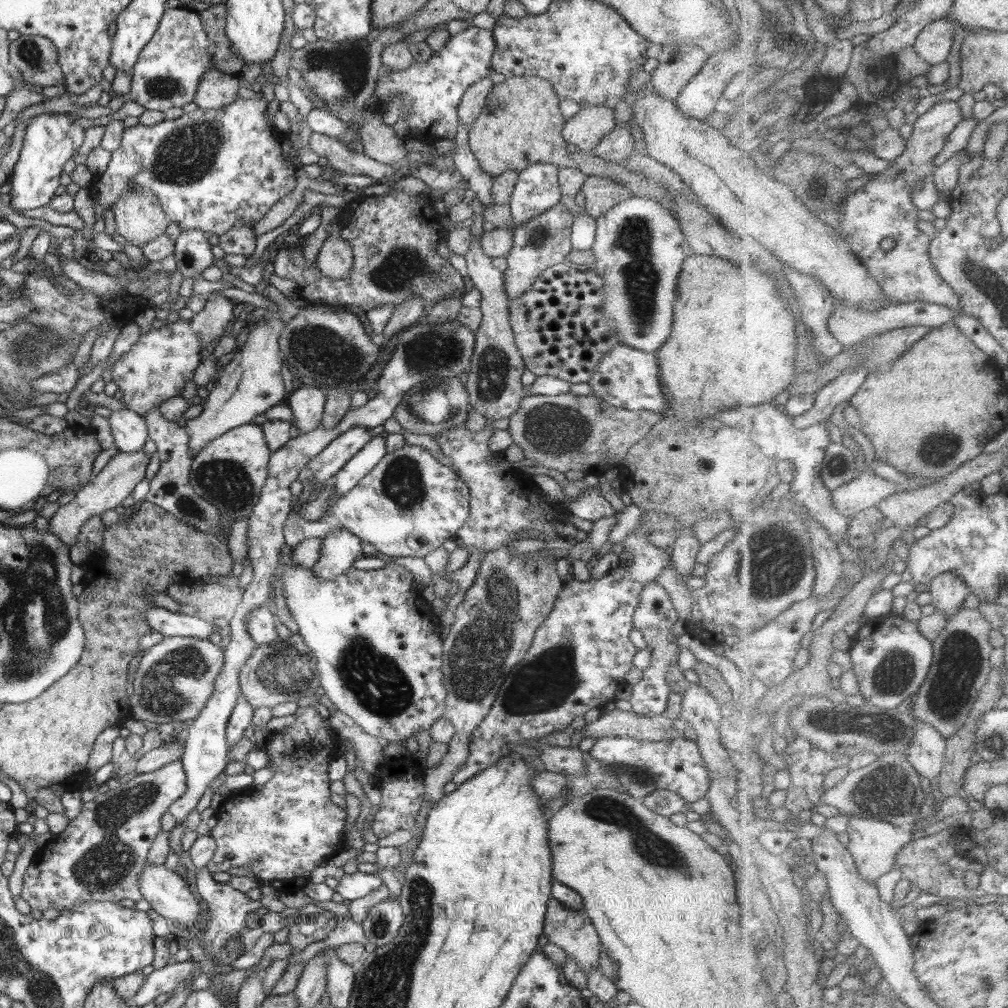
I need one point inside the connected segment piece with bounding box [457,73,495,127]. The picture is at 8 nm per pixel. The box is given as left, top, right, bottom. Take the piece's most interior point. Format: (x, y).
(474, 98)

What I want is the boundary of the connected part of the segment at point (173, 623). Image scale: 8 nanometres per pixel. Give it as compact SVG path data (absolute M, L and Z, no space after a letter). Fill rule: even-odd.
M150 607L145 612L148 624L164 637L187 636L208 639L213 626L200 618L172 612L164 607Z

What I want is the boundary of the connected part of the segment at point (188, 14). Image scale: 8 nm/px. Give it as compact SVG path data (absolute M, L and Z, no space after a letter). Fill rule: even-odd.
M167 7L156 33L146 43L131 70L131 87L125 98L144 106L145 110L160 112L192 102L203 74L214 67L209 51L211 40L206 32L207 25L202 24L198 7Z

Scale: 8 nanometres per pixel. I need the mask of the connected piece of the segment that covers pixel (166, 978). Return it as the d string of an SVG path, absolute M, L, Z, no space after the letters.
M196 958L172 964L168 962L164 967L154 969L150 975L145 976L142 987L129 1001L130 1006L143 1007L161 994L172 993L182 980L193 972L197 972Z

